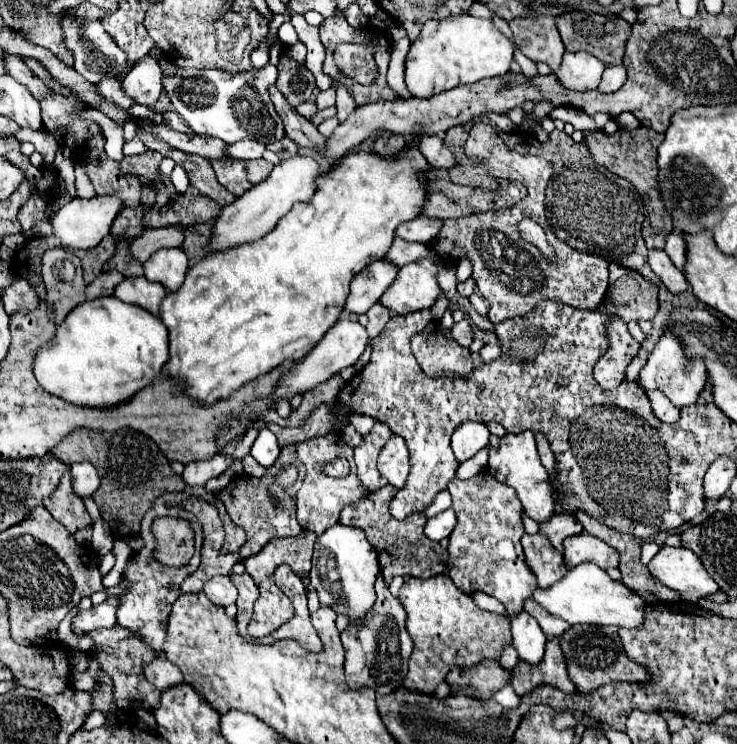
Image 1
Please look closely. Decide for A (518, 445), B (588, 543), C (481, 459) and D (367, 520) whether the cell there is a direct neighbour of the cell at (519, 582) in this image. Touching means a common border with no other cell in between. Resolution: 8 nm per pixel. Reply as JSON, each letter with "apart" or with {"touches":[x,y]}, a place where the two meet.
{"A":{"touches":[509,486]},"B":"apart","C":{"touches":[471,477]},"D":{"touches":[447,559]}}

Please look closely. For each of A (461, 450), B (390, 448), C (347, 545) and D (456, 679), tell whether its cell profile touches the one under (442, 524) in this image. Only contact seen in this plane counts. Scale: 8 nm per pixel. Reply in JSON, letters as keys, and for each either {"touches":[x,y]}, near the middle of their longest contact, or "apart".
{"A":"apart","B":"apart","C":"apart","D":"apart"}

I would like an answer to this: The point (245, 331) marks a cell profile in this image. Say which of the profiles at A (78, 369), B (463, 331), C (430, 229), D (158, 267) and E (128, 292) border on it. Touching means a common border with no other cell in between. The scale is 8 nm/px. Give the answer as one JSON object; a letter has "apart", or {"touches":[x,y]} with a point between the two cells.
{"A":{"touches":[168,341]},"B":"apart","C":{"touches":[405,222]},"D":{"touches":[182,284]},"E":{"touches":[161,303]}}

